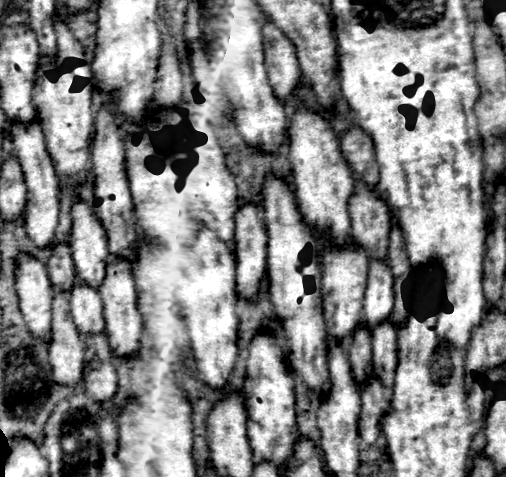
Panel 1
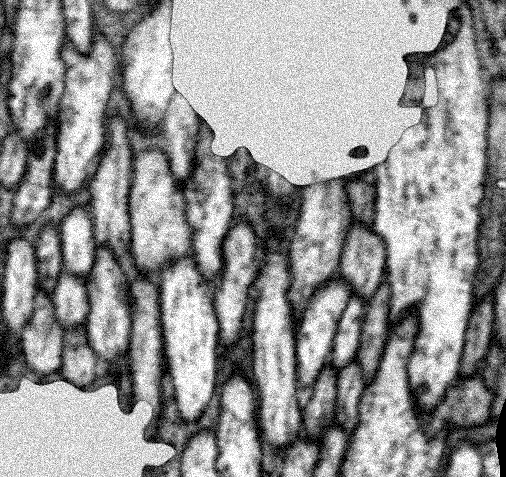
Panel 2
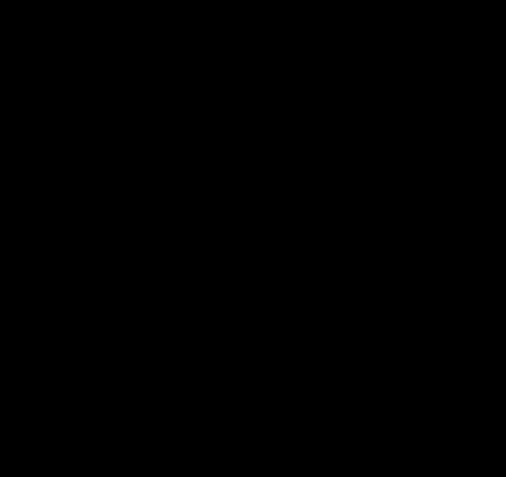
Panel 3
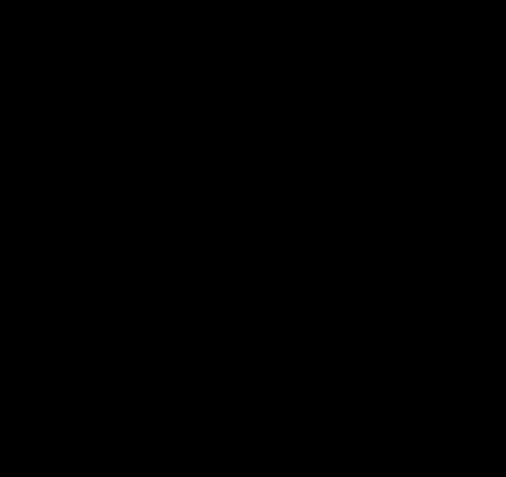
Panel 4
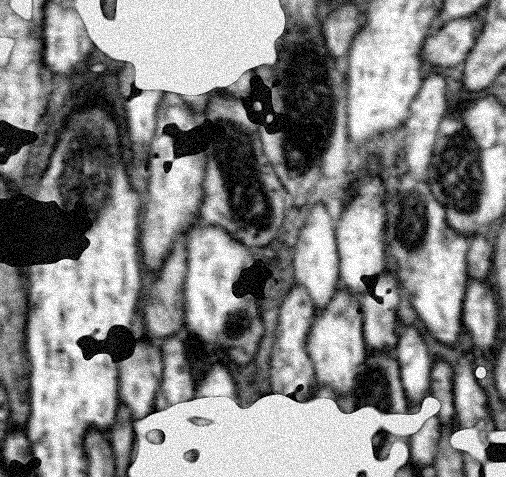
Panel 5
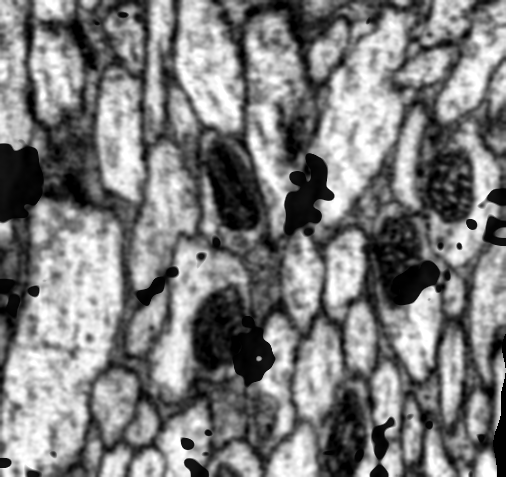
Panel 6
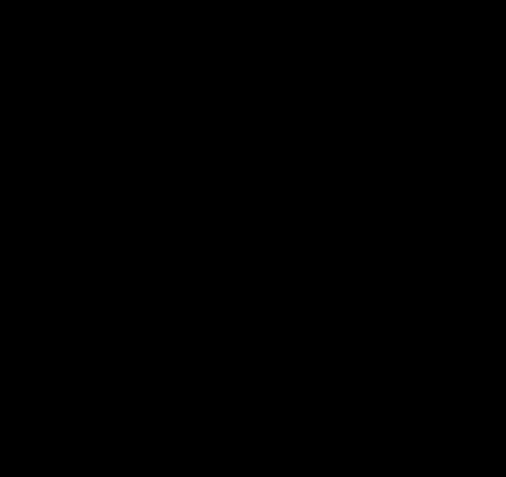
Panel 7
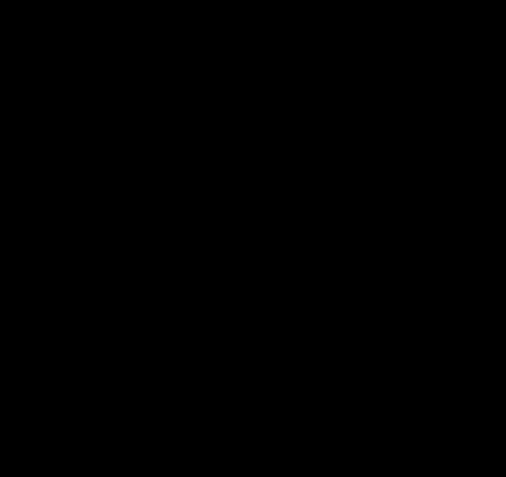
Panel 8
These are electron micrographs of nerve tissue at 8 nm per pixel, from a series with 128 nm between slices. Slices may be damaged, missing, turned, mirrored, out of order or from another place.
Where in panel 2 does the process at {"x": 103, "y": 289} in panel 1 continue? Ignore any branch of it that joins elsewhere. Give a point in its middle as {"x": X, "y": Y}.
{"x": 109, "y": 324}

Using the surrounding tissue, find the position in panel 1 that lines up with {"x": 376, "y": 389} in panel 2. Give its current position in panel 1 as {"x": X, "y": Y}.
{"x": 410, "y": 375}

